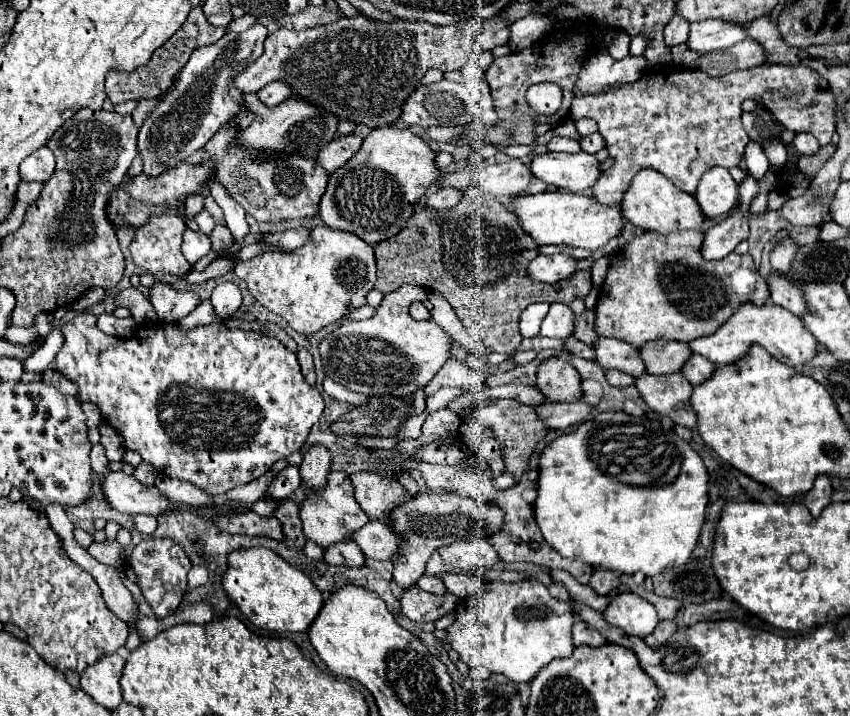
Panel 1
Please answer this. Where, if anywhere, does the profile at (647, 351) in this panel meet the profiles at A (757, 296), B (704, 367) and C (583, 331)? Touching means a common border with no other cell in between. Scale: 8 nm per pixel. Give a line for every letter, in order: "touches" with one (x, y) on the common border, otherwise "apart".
A: touches (663, 339)
B: touches (684, 362)
C: apart

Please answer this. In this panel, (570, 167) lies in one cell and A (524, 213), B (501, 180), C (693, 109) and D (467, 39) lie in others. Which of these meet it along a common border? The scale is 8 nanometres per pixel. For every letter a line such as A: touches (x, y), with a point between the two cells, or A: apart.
A: touches (569, 191)
B: touches (530, 171)
C: touches (596, 180)
D: apart

